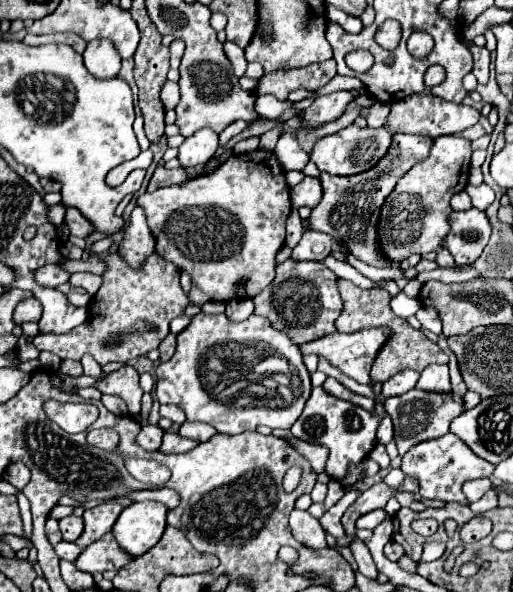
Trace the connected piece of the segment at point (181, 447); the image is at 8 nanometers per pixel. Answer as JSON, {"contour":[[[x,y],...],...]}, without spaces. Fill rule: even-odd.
{"contour":[[[166,431],[164,437],[162,437],[162,445],[160,445],[158,451],[162,451],[162,453],[186,453],[186,451],[194,449],[196,445],[198,445],[198,443],[192,443],[192,441],[188,441],[188,439],[182,439],[182,437],[176,435],[176,433]]]}

